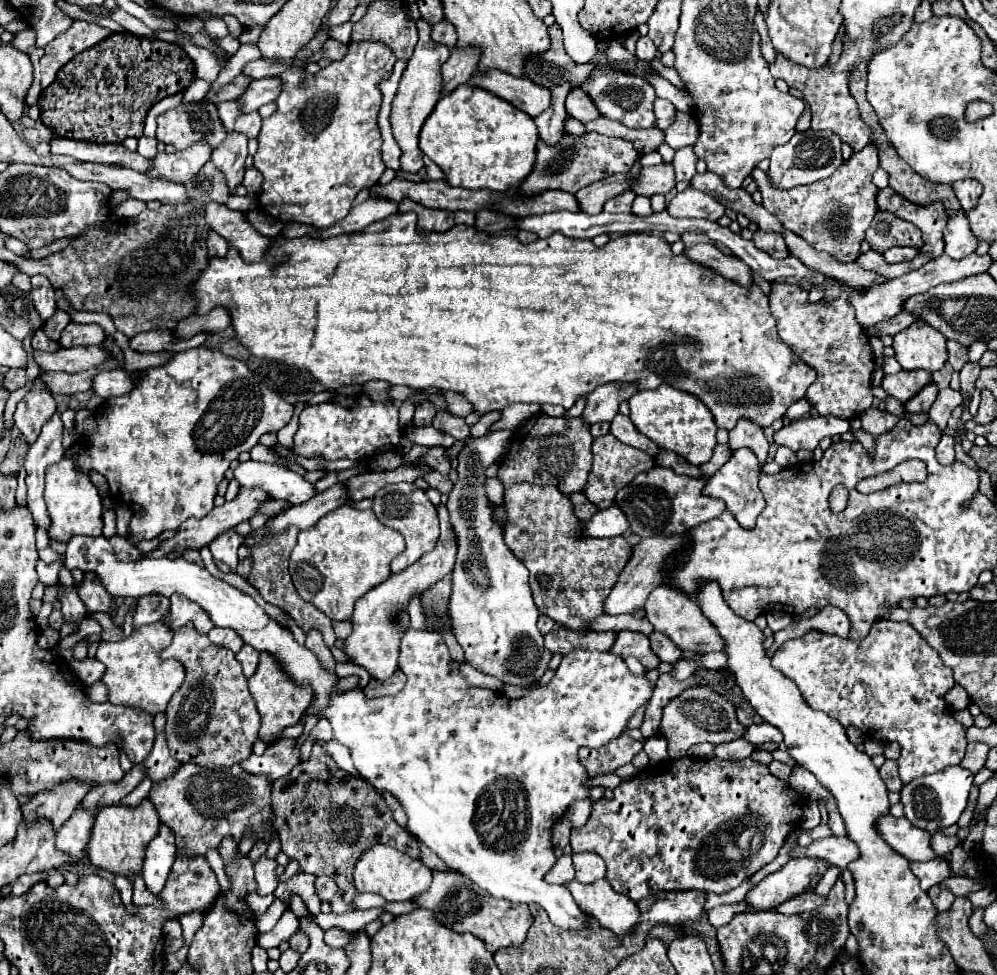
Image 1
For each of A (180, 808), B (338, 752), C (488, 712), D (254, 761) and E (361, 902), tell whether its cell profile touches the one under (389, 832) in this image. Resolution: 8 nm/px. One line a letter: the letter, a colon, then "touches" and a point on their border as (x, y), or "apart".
A: touches (272, 808)
B: touches (332, 757)
C: touches (372, 785)
D: touches (288, 772)
E: touches (352, 902)

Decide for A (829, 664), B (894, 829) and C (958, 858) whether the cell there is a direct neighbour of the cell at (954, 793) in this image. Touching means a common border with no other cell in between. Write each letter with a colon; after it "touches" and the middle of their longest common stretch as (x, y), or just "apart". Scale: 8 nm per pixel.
A: touches (931, 773)
B: touches (916, 827)
C: apart

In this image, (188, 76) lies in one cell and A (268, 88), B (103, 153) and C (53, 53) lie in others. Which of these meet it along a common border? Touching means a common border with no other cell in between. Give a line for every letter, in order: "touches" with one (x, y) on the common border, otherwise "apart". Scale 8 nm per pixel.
A: apart
B: touches (90, 141)
C: touches (74, 56)

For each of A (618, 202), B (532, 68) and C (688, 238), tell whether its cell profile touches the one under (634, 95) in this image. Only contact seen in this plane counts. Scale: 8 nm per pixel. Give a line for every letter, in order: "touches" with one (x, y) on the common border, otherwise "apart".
A: apart
B: touches (592, 73)
C: apart

